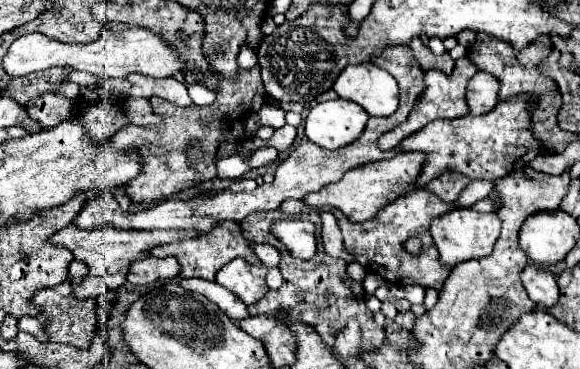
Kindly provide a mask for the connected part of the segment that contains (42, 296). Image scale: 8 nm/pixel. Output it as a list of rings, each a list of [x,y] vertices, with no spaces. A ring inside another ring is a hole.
[[[73,260],[71,266],[69,266],[69,276],[63,284],[39,290],[31,298],[31,306],[41,310],[41,316],[45,320],[45,334],[49,336],[49,342],[71,344],[79,350],[85,350],[85,348],[91,346],[91,336],[93,336],[93,330],[97,326],[97,300],[93,300],[93,298],[91,300],[71,298],[75,284],[79,284],[79,280],[83,280],[85,274],[87,274],[87,270],[77,260]]]

